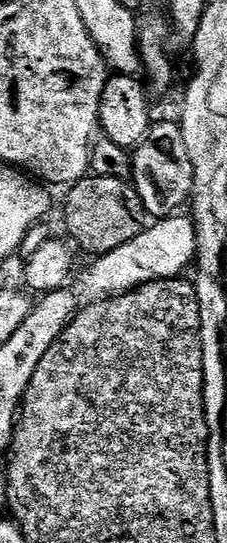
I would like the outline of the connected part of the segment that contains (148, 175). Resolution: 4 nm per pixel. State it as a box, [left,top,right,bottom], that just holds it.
[130,119,193,218]

